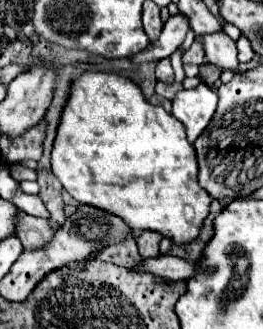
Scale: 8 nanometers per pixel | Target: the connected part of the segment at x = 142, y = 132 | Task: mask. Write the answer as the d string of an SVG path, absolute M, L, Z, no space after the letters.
M83 73L81 77L75 79L73 89L71 89L71 97L69 97L65 109L63 109L63 117L61 117L61 123L59 123L59 129L57 129L57 137L55 137L55 145L53 145L53 153L51 153L51 167L53 167L55 177L61 181L61 185L69 191L69 195L77 203L93 205L101 211L107 211L107 213L119 217L133 231L155 231L155 233L171 239L175 245L185 245L185 243L195 241L201 233L203 221L209 215L211 199L209 199L209 193L197 181L197 173L199 173L197 157L195 157L193 145L189 145L189 141L185 137L185 127L171 113L167 113L163 107L149 105L147 99L143 97L141 89L133 81L129 81L121 75L115 75L115 73Z

